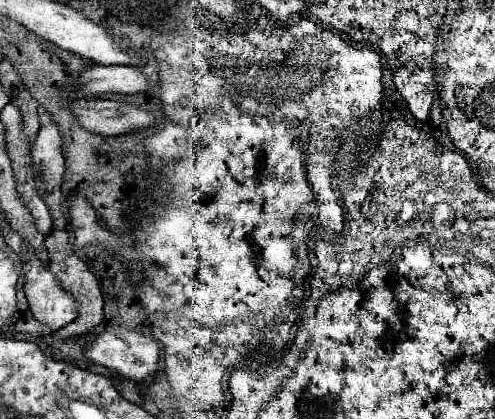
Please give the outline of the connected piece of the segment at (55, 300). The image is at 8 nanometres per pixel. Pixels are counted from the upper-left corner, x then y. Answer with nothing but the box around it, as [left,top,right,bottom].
[24,259,78,331]

